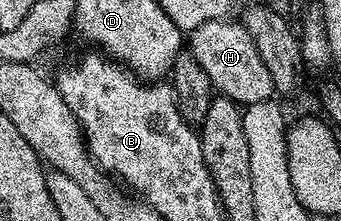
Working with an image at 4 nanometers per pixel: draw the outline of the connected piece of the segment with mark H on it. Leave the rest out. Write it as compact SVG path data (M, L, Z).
M231 18L201 22L201 26L189 34L189 51L201 64L201 70L209 74L212 89L218 90L236 104L246 106L265 102L276 95L273 78L265 62L261 62L261 54L257 54L257 46L242 23Z

